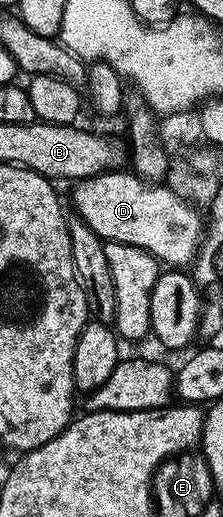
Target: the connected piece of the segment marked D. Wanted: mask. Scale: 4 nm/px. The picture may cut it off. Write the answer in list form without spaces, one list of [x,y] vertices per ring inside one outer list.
[[[113,169],[79,180],[75,187],[79,214],[100,239],[134,245],[176,269],[195,260],[206,230],[205,220],[200,220],[201,212],[193,204],[167,185],[147,183],[128,169]]]

